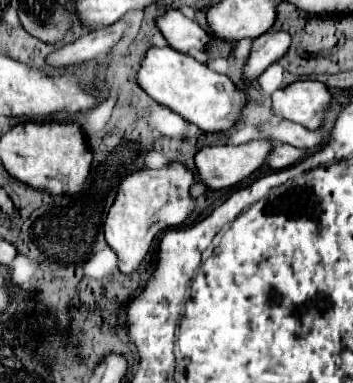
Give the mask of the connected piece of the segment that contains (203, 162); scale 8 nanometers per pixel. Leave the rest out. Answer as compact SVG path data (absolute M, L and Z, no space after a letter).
M257 139L237 147L203 147L195 155L197 177L211 191L233 187L265 163L273 145L271 141Z

